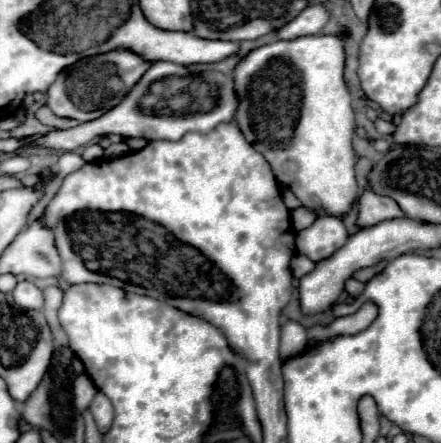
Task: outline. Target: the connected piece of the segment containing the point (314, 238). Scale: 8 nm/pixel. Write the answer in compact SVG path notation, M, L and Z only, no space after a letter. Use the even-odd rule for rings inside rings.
M318 216L306 230L296 232L296 250L312 262L320 262L334 254L348 240L348 232L340 218Z

